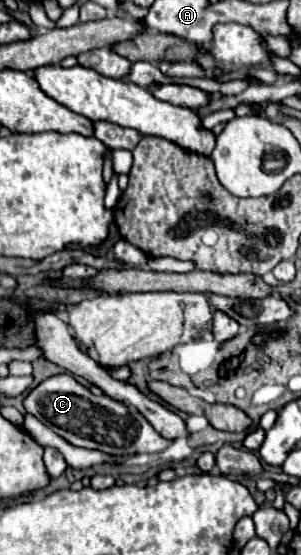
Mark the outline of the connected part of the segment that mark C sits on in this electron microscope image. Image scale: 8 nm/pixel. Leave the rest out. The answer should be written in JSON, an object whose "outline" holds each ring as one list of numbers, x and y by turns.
{"outline":[[67,374,43,380,23,398,23,406,29,414,43,420,43,424,47,424,69,444,99,450,109,456,155,454,163,452,171,444,171,440,159,436,137,410,129,410,125,404,113,398,91,394,83,384,79,384,73,376]]}

